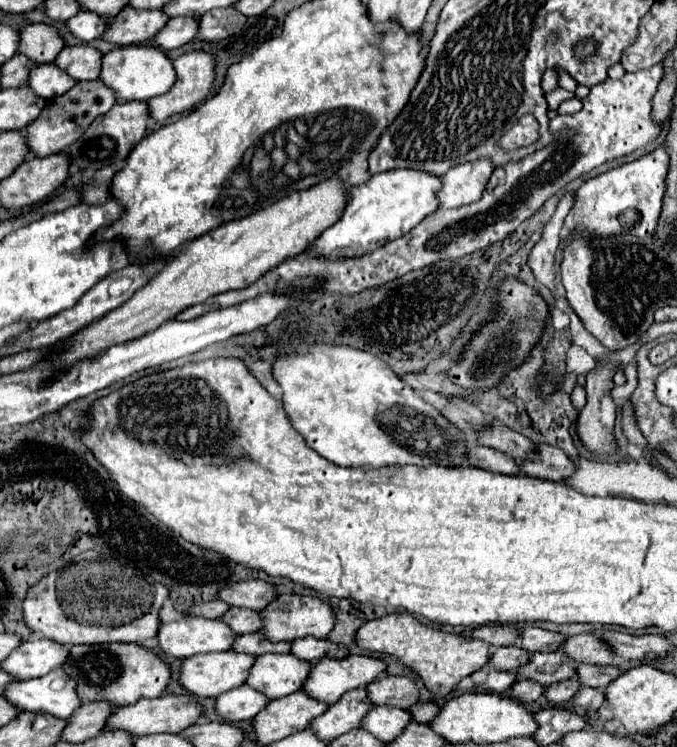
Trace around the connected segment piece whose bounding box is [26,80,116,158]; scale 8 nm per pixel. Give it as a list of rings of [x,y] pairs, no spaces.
[[[100,80],[76,82],[66,94],[50,100],[42,108],[40,116],[26,126],[26,142],[30,152],[38,158],[64,152],[84,134],[84,128],[88,128],[88,124],[92,124],[96,116],[102,116],[114,104],[116,104],[116,98],[112,96],[112,92],[108,92],[108,88],[104,88],[104,84],[100,84]]]

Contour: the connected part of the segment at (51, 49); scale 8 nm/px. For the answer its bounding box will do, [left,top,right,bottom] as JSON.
[18,24,64,64]

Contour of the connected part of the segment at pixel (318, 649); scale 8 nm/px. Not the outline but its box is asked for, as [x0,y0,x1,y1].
[290,638,338,664]

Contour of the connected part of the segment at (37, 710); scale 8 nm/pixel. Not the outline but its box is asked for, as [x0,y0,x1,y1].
[2,670,80,718]

